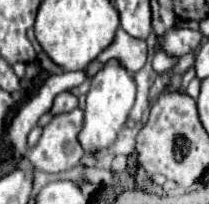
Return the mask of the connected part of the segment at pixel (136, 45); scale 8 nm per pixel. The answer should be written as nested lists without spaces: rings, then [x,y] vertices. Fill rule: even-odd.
[[[119,28],[113,44],[103,50],[97,60],[101,64],[107,64],[107,60],[119,60],[123,68],[127,68],[129,72],[137,72],[147,60],[147,44],[143,40],[135,40],[123,28]]]

